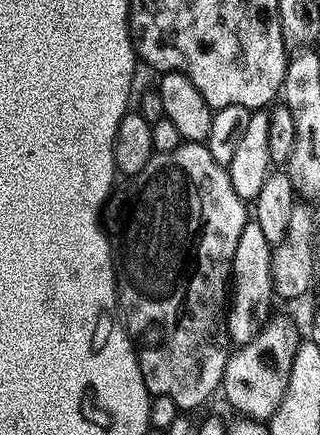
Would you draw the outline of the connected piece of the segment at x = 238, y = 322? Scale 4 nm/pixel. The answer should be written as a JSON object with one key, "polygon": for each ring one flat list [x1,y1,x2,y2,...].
{"polygon":[[246,221,239,236,239,244,235,244,233,257,231,301,227,306,227,338,230,343,247,343,263,325,265,312,269,308,269,297,272,299,275,294,271,272,272,254,271,243,267,236,263,236,257,221]]}

